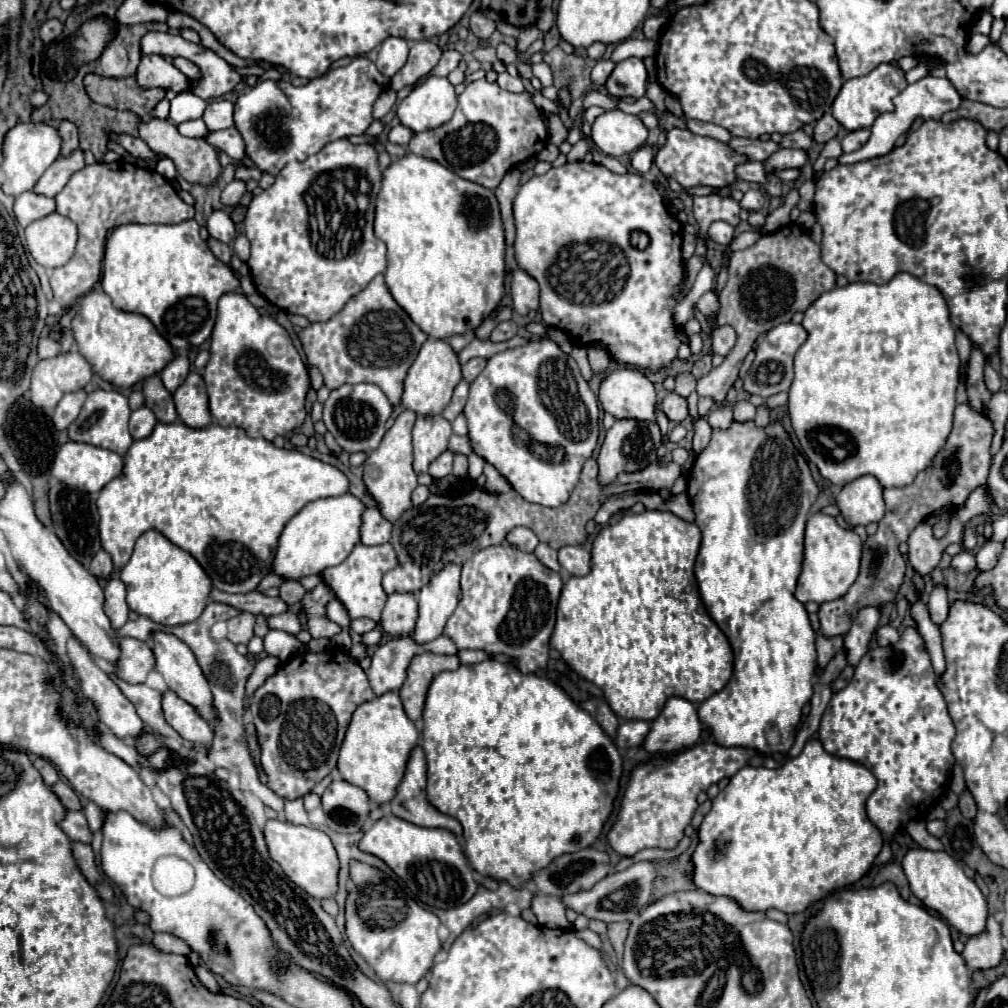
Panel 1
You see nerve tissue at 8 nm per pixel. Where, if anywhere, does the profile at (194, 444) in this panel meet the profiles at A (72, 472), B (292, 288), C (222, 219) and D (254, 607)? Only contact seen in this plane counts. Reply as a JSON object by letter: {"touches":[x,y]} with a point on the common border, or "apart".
{"A":{"touches":[117,475]},"B":"apart","C":"apart","D":{"touches":[233,593]}}

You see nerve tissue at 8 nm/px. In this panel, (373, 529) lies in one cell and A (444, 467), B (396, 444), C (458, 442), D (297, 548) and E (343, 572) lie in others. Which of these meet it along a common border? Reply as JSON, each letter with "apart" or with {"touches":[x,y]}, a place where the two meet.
{"A":"apart","B":{"touches":[385,517]},"C":"apart","D":{"touches":[361,525]},"E":{"touches":[374,545]}}

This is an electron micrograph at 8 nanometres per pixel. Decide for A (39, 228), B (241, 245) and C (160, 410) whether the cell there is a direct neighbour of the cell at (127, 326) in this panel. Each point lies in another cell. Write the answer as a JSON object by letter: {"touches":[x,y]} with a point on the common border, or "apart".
{"A":"apart","B":"apart","C":{"touches":[149,375]}}

